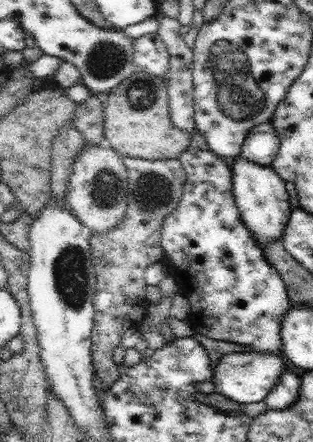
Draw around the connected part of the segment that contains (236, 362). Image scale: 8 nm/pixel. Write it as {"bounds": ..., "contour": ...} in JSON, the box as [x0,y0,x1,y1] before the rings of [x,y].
{"bounds":[213,350,286,403],"contour":[[[256,350],[224,354],[215,367],[213,382],[218,392],[238,403],[264,401],[270,391],[278,384],[286,364],[279,354],[259,353]]]}

